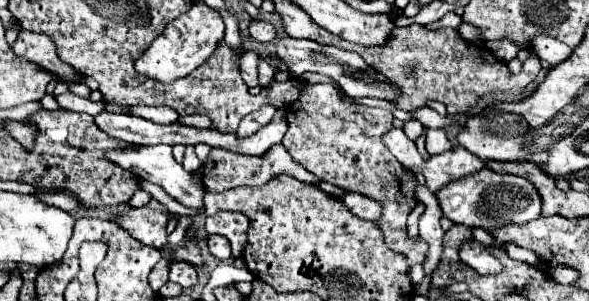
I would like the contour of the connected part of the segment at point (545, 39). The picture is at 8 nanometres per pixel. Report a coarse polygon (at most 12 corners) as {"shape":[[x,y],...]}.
{"shape":[[548,35],[532,37],[530,49],[548,65],[564,61],[572,49]]}

